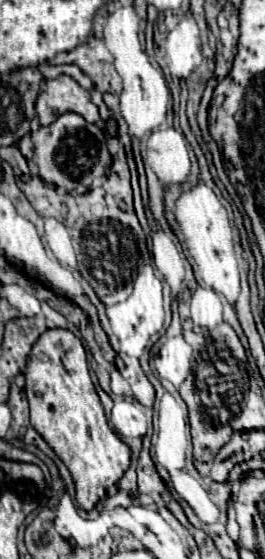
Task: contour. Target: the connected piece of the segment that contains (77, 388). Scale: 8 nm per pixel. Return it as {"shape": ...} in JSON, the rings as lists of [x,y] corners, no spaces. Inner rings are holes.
{"shape":[[[47,330],[35,342],[25,370],[25,394],[31,408],[31,426],[69,468],[75,482],[79,508],[93,510],[105,498],[107,488],[117,484],[131,464],[131,448],[109,428],[101,400],[89,376],[81,340],[69,330]]]}

